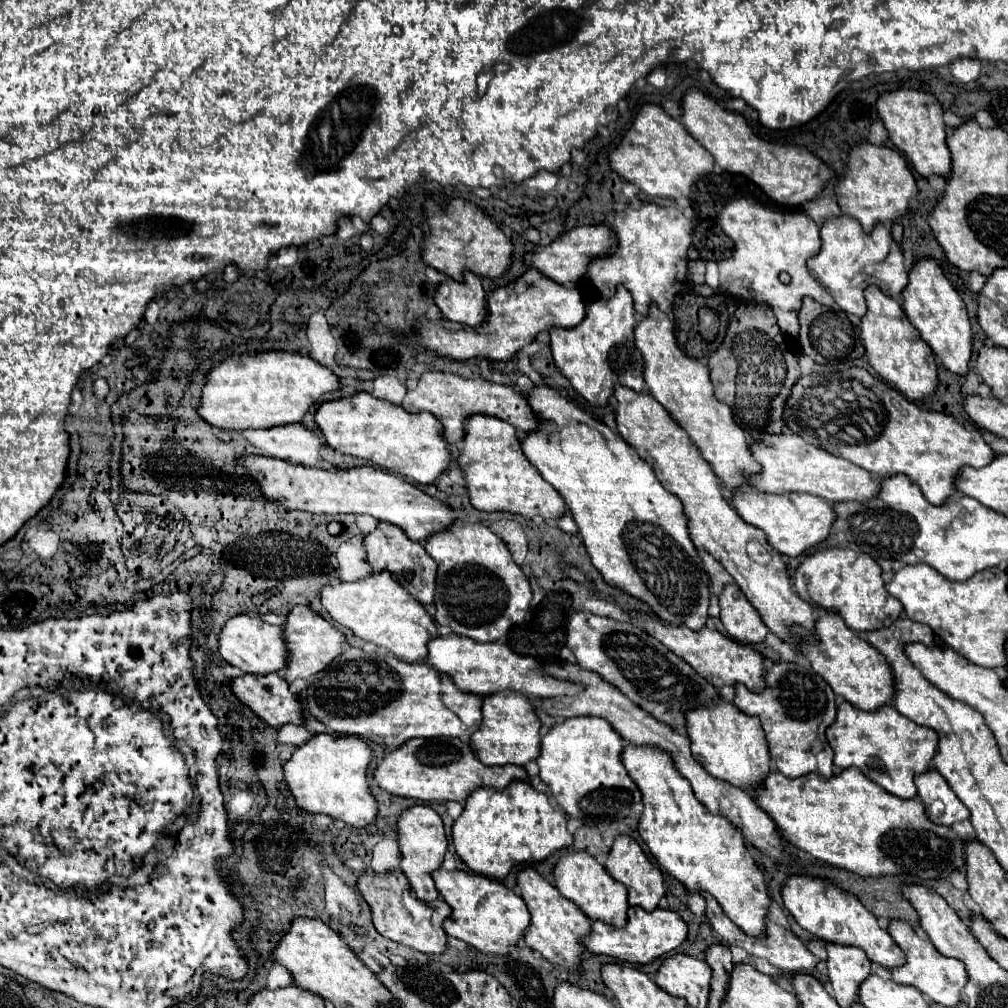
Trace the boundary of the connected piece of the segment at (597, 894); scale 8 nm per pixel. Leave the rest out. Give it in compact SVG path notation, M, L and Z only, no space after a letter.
M586 852L564 854L554 868L554 880L556 880L556 888L560 890L560 894L572 900L590 920L600 920L614 928L626 926L628 922L626 910L630 906L628 896L626 896L626 886L616 882L590 854Z

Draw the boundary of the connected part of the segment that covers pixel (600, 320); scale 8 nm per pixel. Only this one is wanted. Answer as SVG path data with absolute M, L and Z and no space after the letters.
M618 288L612 298L600 298L590 302L586 318L576 328L552 328L552 354L560 374L566 376L572 388L590 404L606 406L616 386L630 390L644 390L644 360L634 344L636 316L632 296L626 288Z

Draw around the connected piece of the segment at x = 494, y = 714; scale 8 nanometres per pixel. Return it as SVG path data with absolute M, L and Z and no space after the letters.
M498 692L484 698L482 708L484 720L480 730L472 734L470 746L474 746L476 756L486 766L502 766L502 764L516 764L524 766L530 760L536 760L540 754L540 720L524 694L518 692Z

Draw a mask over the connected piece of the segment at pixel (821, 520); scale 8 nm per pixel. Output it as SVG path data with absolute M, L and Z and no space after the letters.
M748 488L746 492L738 492L732 496L732 506L742 516L744 522L760 528L766 532L768 542L784 556L796 558L808 552L810 548L816 548L818 544L826 542L830 536L830 528L836 522L836 512L832 506L812 494L764 494L754 488Z

